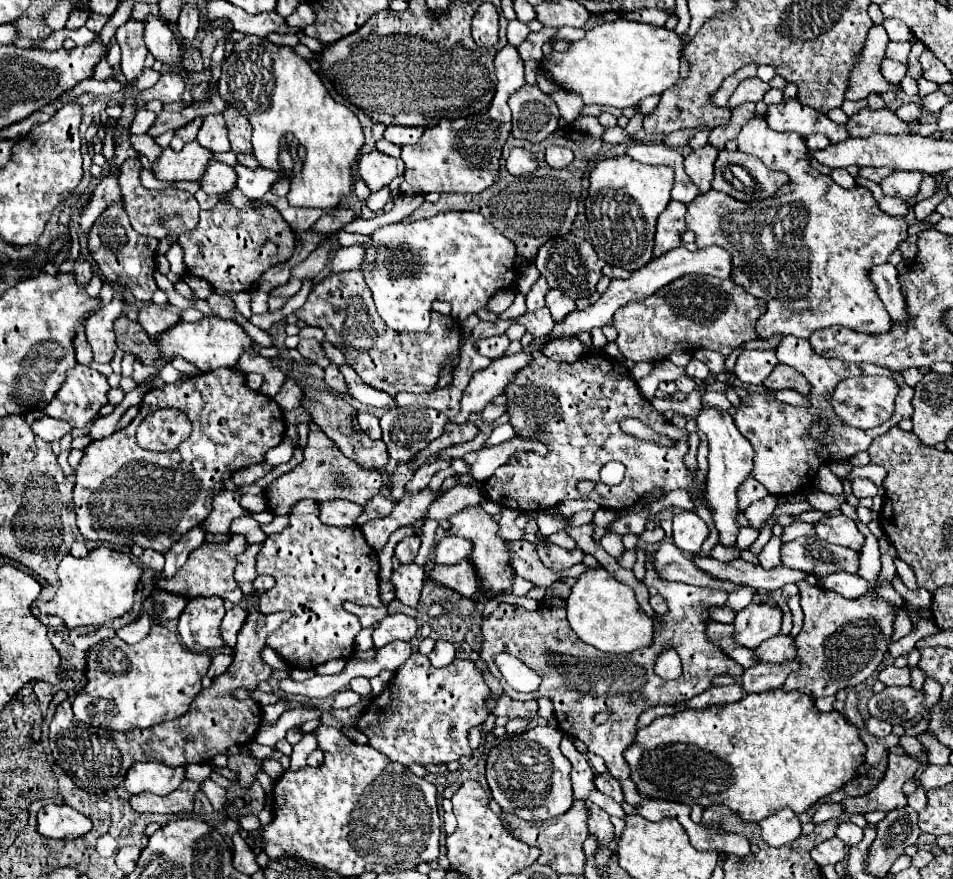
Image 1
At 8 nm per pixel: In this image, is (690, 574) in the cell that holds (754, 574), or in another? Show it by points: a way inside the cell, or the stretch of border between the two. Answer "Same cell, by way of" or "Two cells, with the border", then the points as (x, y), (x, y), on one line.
Two cells, with the border (691, 557), (693, 564), (696, 564), (697, 568), (703, 569), (709, 576), (717, 577), (717, 580), (733, 581), (733, 584), (738, 584), (741, 586)

